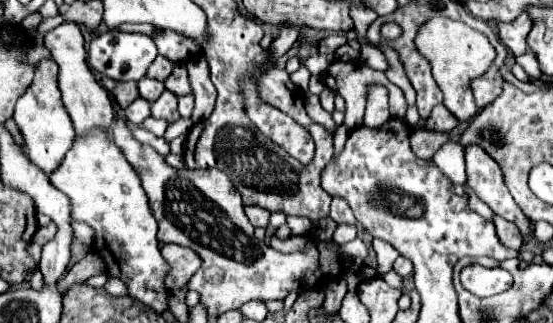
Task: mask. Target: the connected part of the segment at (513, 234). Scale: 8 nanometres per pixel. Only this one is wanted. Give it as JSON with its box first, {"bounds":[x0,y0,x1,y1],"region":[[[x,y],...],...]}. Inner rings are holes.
{"bounds":[493,215,523,251],"region":[[[495,215],[493,223],[495,223],[495,227],[497,227],[499,241],[501,241],[505,247],[509,247],[509,249],[517,249],[517,251],[519,251],[521,245],[523,245],[523,237],[521,237],[517,225],[505,221],[505,219],[499,217],[499,215]]]}

